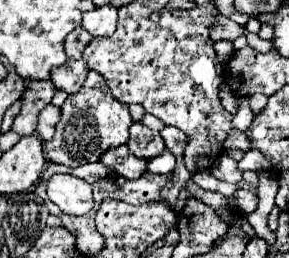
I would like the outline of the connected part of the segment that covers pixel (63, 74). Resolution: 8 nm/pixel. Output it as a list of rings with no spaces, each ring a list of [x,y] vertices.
[[[82,58],[80,60],[68,60],[68,66],[64,66],[60,70],[52,70],[50,80],[54,82],[54,86],[58,90],[64,90],[68,94],[76,94],[82,88],[88,72],[90,70]]]

